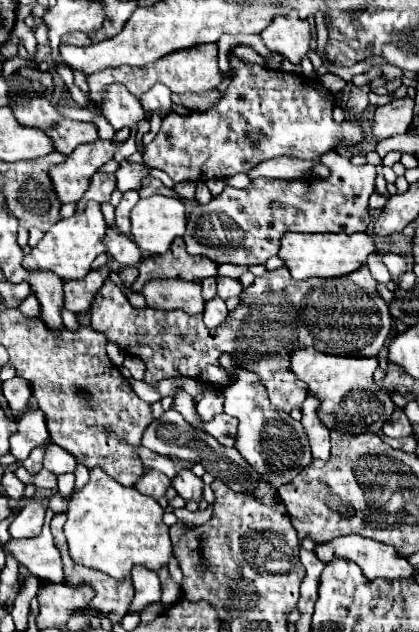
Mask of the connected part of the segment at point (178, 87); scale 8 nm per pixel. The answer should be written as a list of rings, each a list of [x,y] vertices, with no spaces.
[[[199,45],[195,49],[181,49],[179,53],[169,53],[167,57],[161,57],[159,61],[137,69],[137,67],[117,67],[117,69],[105,69],[103,73],[97,75],[89,75],[87,77],[87,85],[89,85],[89,93],[91,99],[95,103],[95,107],[103,105],[103,93],[105,87],[111,83],[121,83],[125,85],[135,97],[141,97],[141,93],[145,93],[147,89],[151,89],[155,83],[163,83],[167,85],[173,93],[183,93],[183,91],[191,91],[191,93],[201,93],[201,91],[211,91],[221,83],[221,71],[217,67],[217,45]]]

